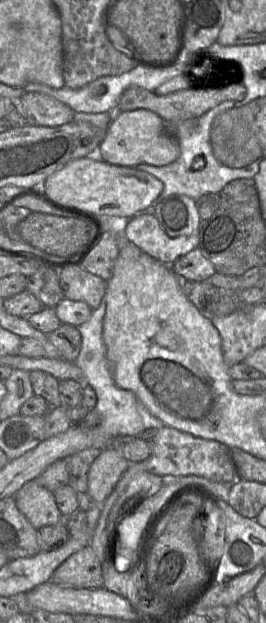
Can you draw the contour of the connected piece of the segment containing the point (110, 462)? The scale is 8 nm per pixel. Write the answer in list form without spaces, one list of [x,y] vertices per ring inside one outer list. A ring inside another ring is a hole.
[[[111,447],[102,449],[89,469],[88,495],[97,504],[103,504],[129,465],[130,462],[115,449]]]

